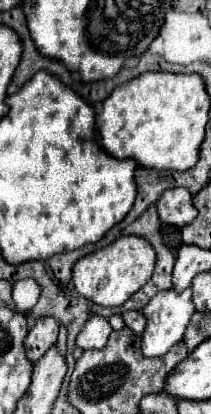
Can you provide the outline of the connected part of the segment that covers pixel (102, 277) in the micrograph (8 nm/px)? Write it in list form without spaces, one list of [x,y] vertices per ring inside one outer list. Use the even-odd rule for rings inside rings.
[[[123,235],[117,241],[109,243],[103,251],[91,253],[79,259],[73,267],[73,283],[79,295],[85,299],[103,305],[117,307],[123,305],[135,291],[139,291],[153,275],[155,269],[155,249],[145,237]]]

